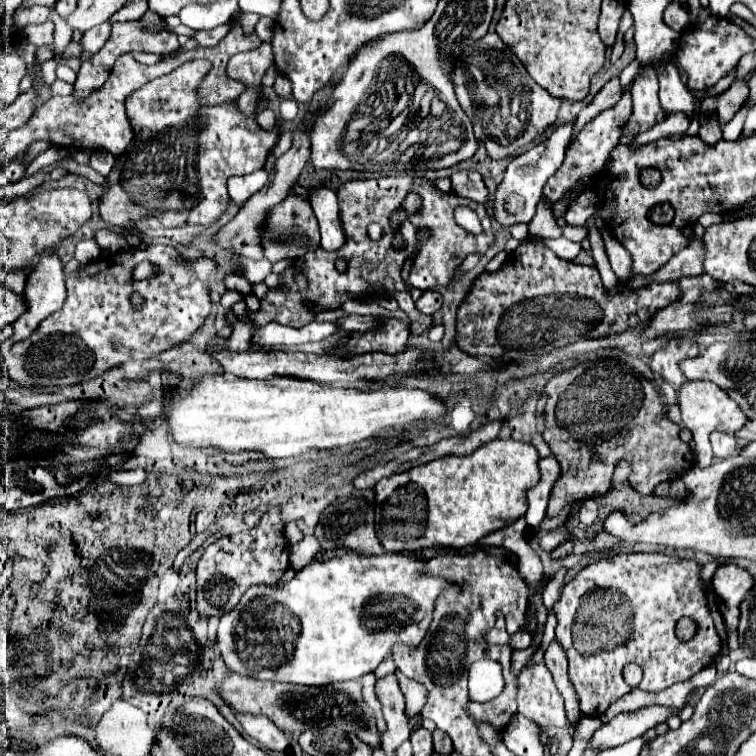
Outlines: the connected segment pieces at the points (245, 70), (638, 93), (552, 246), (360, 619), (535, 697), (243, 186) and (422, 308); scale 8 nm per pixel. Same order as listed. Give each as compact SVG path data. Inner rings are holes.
M261 44L257 50L235 54L227 64L227 74L245 84L245 92L237 98L237 110L245 116L253 114L257 108L257 98L261 96L259 84L267 68L273 66L271 44Z
M646 65L633 82L633 112L627 120L627 126L623 126L623 134L645 132L667 117L667 113L661 108L658 92L657 71L653 65Z
M557 238L557 239L539 239L539 240L531 240L531 242L539 242L541 246L545 246L545 248L549 248L549 250L553 250L559 258L565 258L565 260L573 260L579 252L581 252L581 244L577 244L577 242L571 242L571 240L567 240L567 238Z
M349 552L325 562L311 562L285 584L255 584L241 596L241 604L235 608L237 612L223 614L219 620L217 644L221 656L231 672L257 680L289 682L301 686L325 686L341 680L357 680L363 674L373 672L383 658L391 656L395 642L417 646L423 640L433 618L435 598L449 586L449 582L443 582L443 578L423 576L423 566L423 560L393 552L385 552L381 556ZM243 610L251 610L251 622L245 622L243 616L239 616ZM281 648L285 652L275 656L275 652Z
M529 658L525 668L517 674L517 704L519 714L543 728L567 726L563 698L543 662Z
M265 170L253 172L249 176L231 176L227 180L229 196L237 204L243 204L247 198L251 198L255 192L259 192L265 186L265 182L267 182L267 172Z
M423 292L423 296L415 302L415 306L423 314L435 314L441 308L441 302L443 298L439 292Z

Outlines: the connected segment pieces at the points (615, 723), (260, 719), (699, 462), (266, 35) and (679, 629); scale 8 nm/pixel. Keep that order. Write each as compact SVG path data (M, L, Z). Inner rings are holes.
M647 706L635 712L623 712L615 716L611 722L603 724L591 738L591 750L601 752L615 746L621 746L633 738L639 738L649 728L667 720L669 714L677 714L679 710L665 706Z
M235 712L235 718L237 718L239 724L243 726L243 730L245 730L251 738L255 738L265 750L283 752L283 750L289 746L285 734L283 734L267 716L253 716L253 714Z
M693 380L693 382L685 382L679 392L677 392L677 398L679 398L679 408L681 408L681 420L683 424L693 432L693 438L695 438L695 446L693 452L695 454L696 466L699 468L707 468L711 466L713 452L710 447L710 434L711 432L727 432L727 434L733 434L737 432L745 422L747 422L747 416L745 412L727 396L725 390L721 390L717 384L713 382L699 382L699 380Z
M259 20L257 22L257 36L261 38L261 42L271 42L273 38L273 22L271 20Z
M683 617L678 620L675 628L677 637L682 641L691 639L697 630L697 624L690 618Z

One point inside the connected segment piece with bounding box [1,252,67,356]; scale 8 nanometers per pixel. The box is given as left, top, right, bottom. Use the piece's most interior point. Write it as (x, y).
(45, 292)

